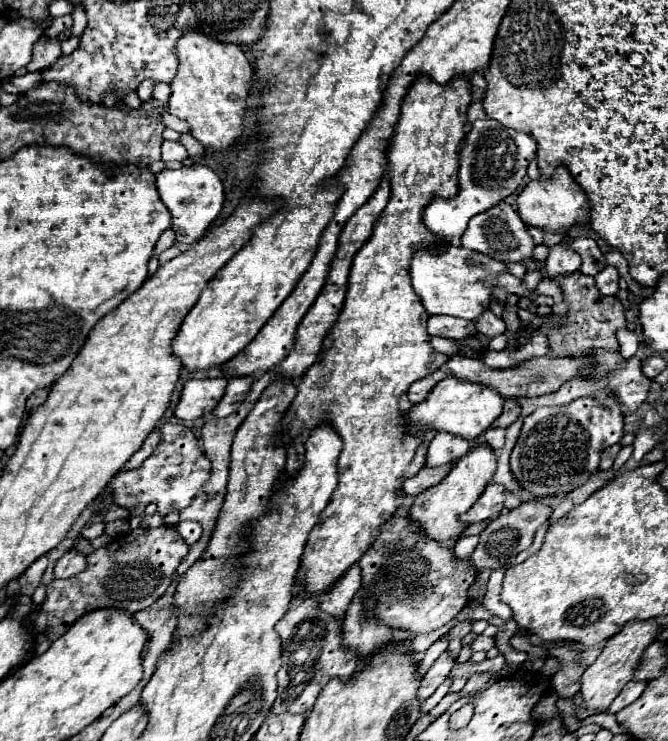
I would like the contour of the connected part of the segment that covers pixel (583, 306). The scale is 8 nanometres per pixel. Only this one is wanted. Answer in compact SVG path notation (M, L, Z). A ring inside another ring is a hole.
M575 272L571 276L563 276L563 278L555 278L555 280L561 284L563 294L565 294L565 302L569 302L569 306L571 306L569 312L565 316L553 316L553 314L537 316L537 314L529 314L525 310L519 310L519 318L529 322L531 326L541 326L537 330L545 332L549 336L551 356L577 356L577 354L585 352L587 348L595 348L595 352L599 356L599 368L595 372L587 372L583 376L585 378L605 376L607 372L611 372L613 368L623 364L623 358L621 358L619 346L617 346L617 338L615 338L615 328L627 326L621 302L615 296L603 296L595 286L595 278L585 276L581 272Z

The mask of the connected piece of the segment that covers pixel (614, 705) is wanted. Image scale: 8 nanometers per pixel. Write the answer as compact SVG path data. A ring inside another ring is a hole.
M631 680L619 694L617 694L617 698L611 702L611 706L609 706L609 714L617 714L619 710L623 710L625 706L629 706L633 700L637 700L639 696L641 696L641 692L645 690L645 682L635 682L635 680Z

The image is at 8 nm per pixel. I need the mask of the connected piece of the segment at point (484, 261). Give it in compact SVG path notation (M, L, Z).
M449 244L435 250L431 248L419 250L411 260L411 282L429 314L447 314L447 316L465 318L471 322L477 322L479 316L491 308L491 290L495 286L519 298L529 298L537 306L541 304L553 306L551 296L539 296L535 294L535 290L525 288L523 280L509 274L503 262L479 252L471 252L467 248L455 248Z

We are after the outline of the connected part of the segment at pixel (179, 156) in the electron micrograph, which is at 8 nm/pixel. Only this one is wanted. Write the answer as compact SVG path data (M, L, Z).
M169 140L163 142L163 162L171 162L171 160L183 162L185 158L187 158L187 150L181 142L169 142Z

